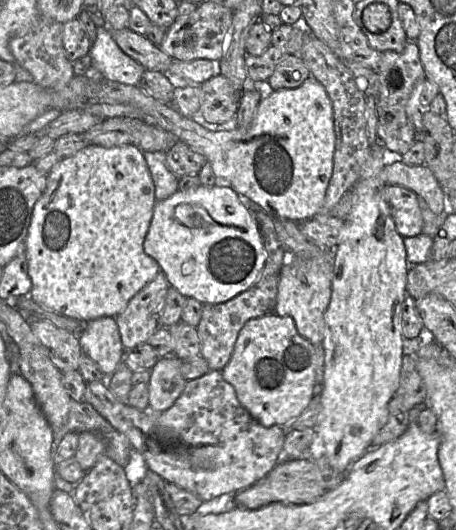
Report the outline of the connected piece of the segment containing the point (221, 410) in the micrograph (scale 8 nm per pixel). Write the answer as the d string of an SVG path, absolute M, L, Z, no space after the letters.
M210 370L203 376L200 376L193 380L187 380L183 392L174 402L174 404L169 409L160 414L154 414L150 411L150 409L139 410L127 403L121 402L111 392L105 379L101 381L86 383L84 402L92 405L93 408L111 424L112 427L114 427L118 432L124 434L127 437L132 449L135 449L143 454L147 467L150 471L153 471L160 475L166 482L175 484L193 493L202 501L210 501L224 494L236 494L237 492L252 486L253 484L264 478L282 460L283 457L284 440L286 432L288 430L286 429L286 426L273 425L270 428L266 428L261 425L241 405L237 398L234 387L224 380L221 371L218 370Z

